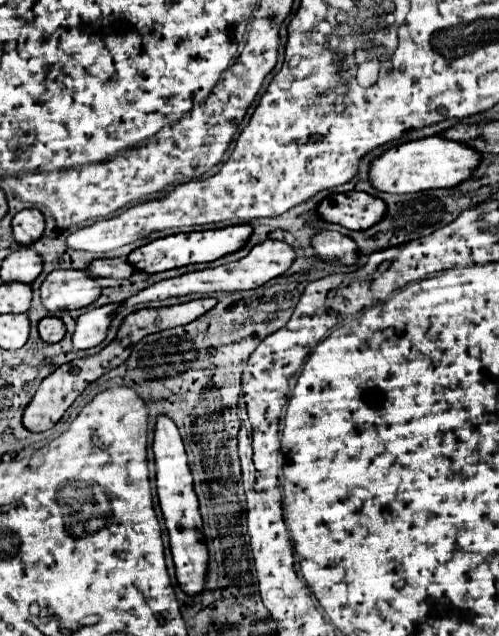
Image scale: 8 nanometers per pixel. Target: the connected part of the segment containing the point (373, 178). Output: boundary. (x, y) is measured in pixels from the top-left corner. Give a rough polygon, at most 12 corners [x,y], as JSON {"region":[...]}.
{"region":[[441,137],[387,149],[369,163],[385,193],[449,189],[481,155]]}

